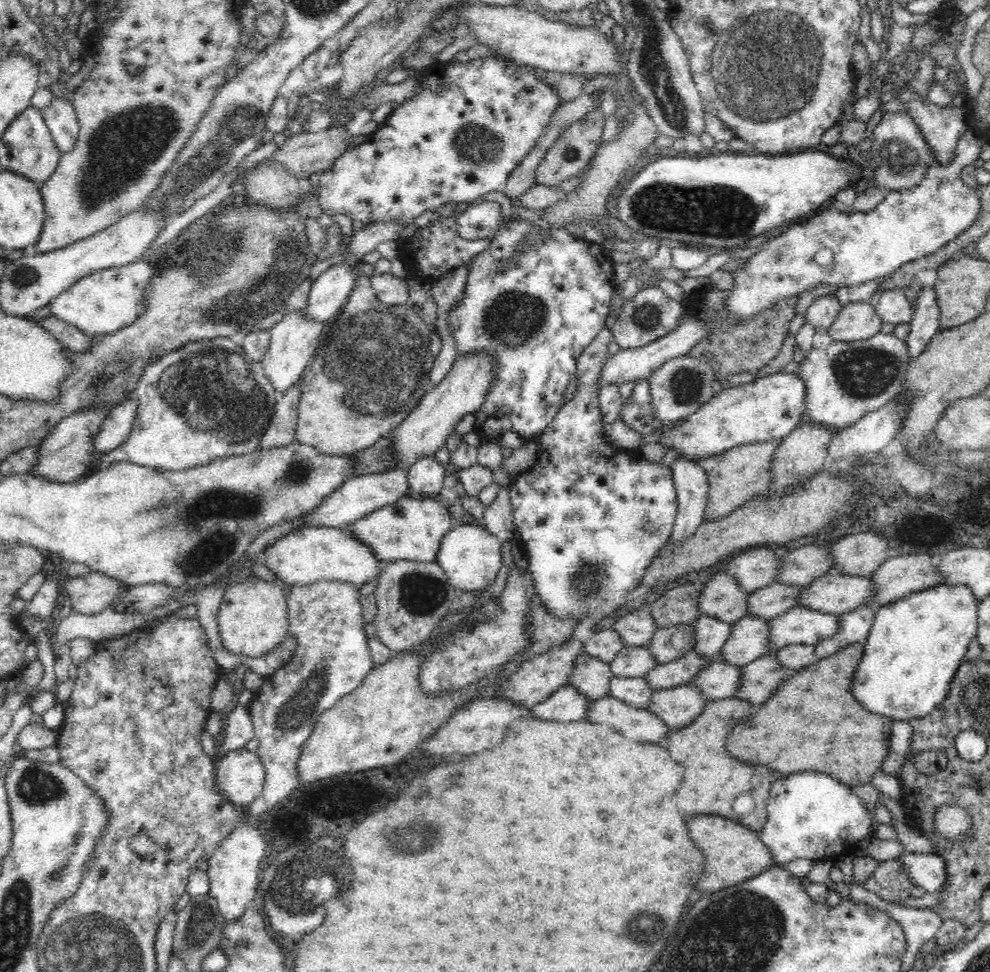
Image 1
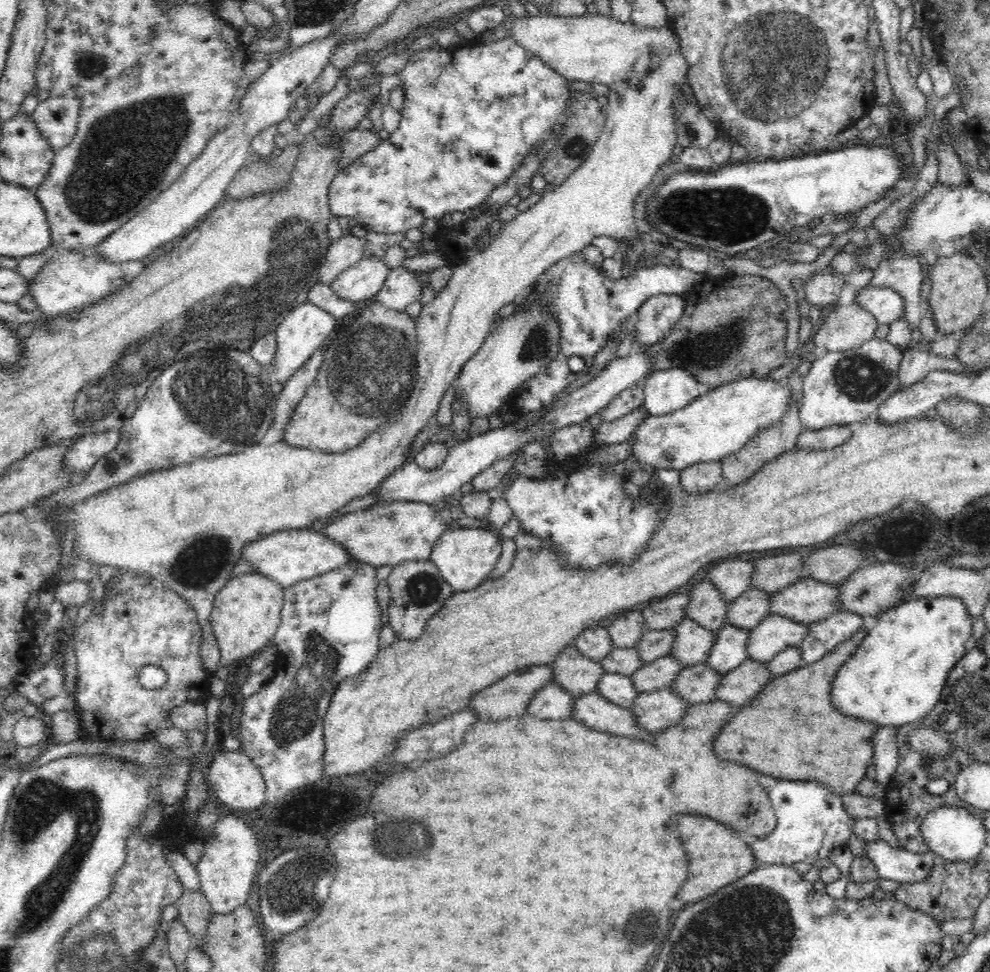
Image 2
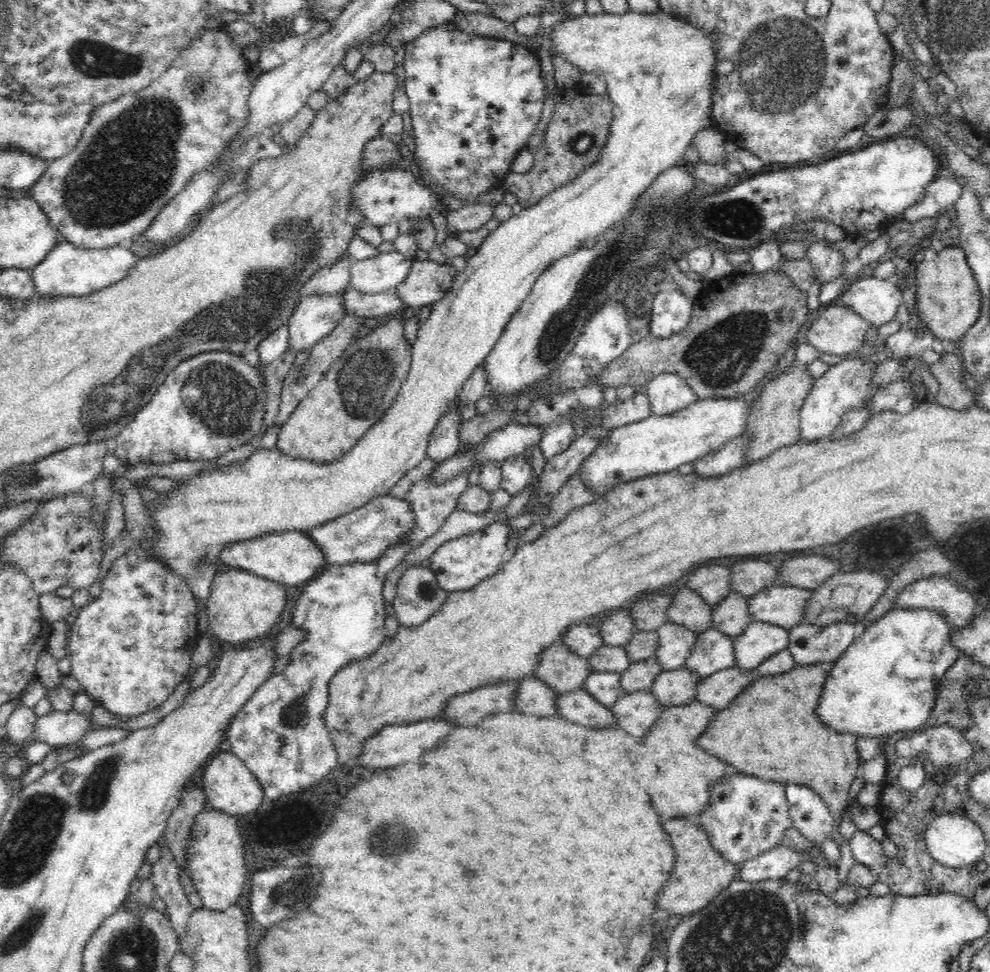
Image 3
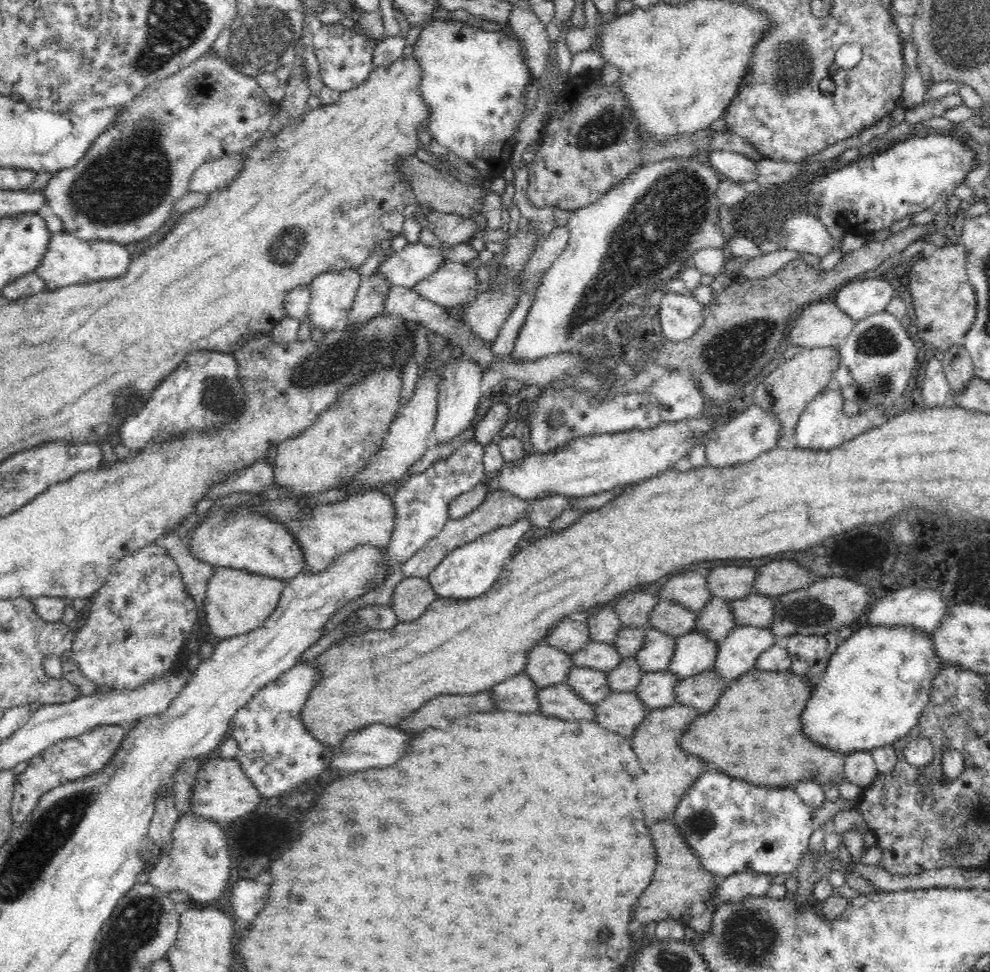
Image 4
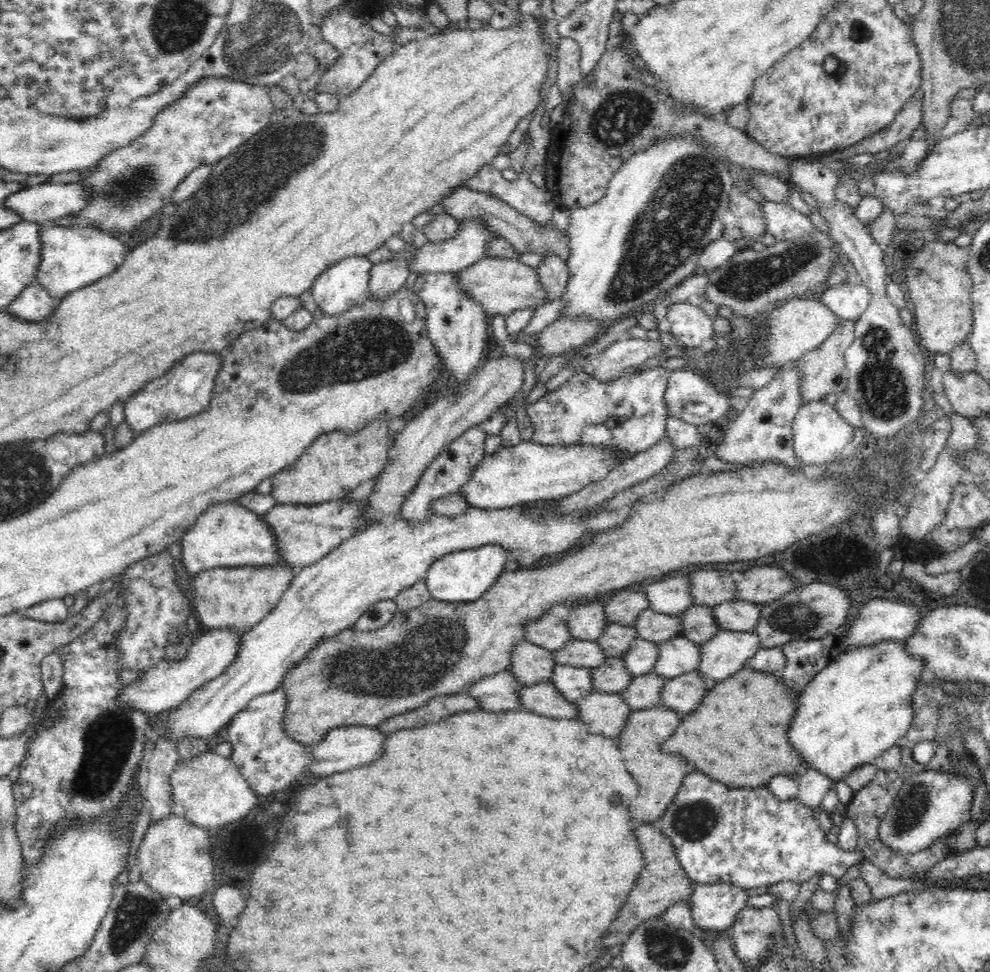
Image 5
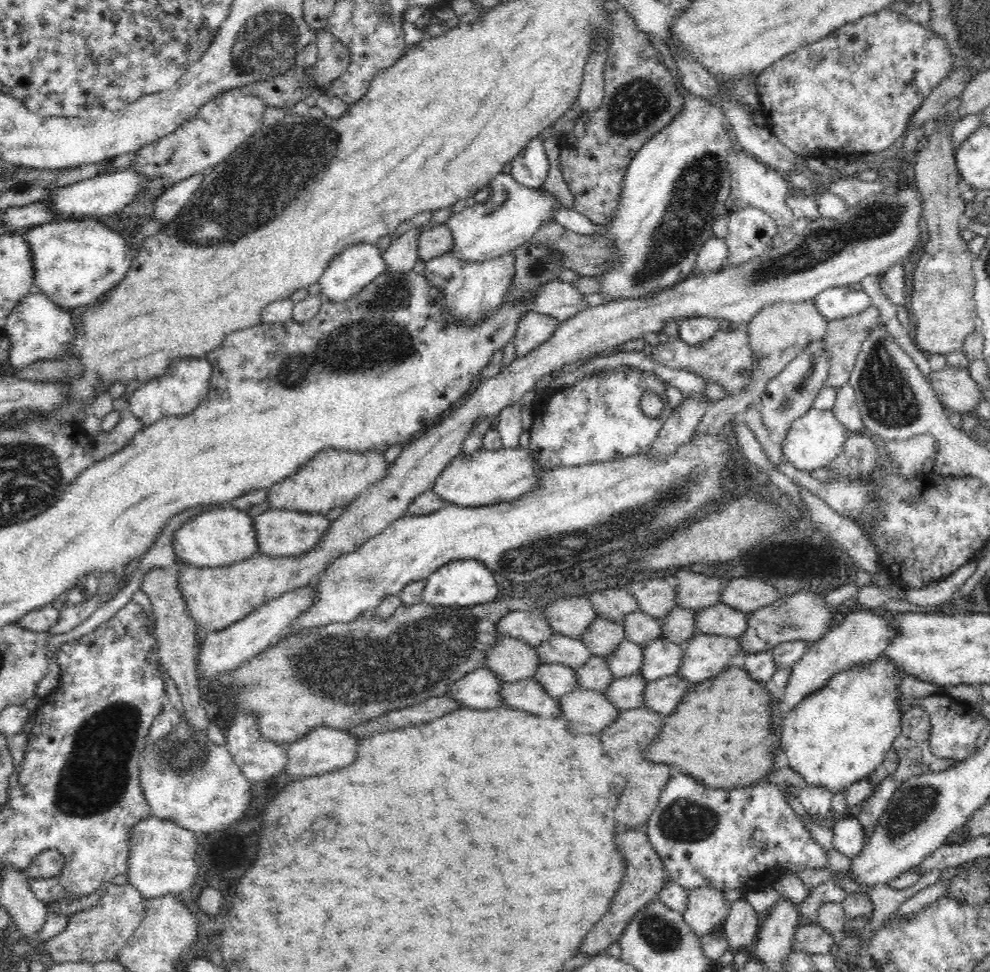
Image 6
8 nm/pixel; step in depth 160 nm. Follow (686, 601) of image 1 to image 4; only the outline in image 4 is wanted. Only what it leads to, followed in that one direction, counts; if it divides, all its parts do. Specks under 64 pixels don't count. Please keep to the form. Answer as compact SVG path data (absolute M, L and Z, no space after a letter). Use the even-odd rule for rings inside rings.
M636 589L623 595L612 606L624 627L646 628L649 626L650 614L658 601L658 596Z

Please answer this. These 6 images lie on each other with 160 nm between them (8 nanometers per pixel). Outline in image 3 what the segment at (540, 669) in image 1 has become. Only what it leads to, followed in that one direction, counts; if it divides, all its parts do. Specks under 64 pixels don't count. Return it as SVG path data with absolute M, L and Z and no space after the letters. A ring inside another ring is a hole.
M520 681L489 684L473 691L456 695L446 702L446 708L438 714L442 719L452 720L462 726L474 726L498 712L512 712L514 696Z

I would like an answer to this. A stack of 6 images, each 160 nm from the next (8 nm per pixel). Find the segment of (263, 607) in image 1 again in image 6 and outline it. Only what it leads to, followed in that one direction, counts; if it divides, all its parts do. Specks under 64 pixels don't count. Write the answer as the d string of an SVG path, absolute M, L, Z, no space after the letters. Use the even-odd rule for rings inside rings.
M914 185L889 194L874 193L847 207L842 218L832 220L820 217L810 221L803 233L788 234L784 244L752 260L688 277L673 287L644 298L604 302L560 321L546 342L524 356L517 356L497 375L483 378L441 421L409 440L397 459L388 465L386 476L370 484L347 506L344 513L332 522L317 548L290 557L259 553L217 568L197 568L185 564L176 566L174 573L178 577L178 589L186 601L186 607L198 627L220 630L246 618L268 600L307 586L326 568L330 568L333 560L362 548L362 544L382 534L394 520L407 515L412 501L432 489L444 468L461 454L462 445L472 427L480 424L486 416L499 416L507 406L521 404L544 386L549 373L564 364L619 346L632 338L643 338L650 332L660 334L668 320L678 322L688 317L708 317L745 324L774 302L807 301L827 288L847 287L866 276L880 276L914 250L920 240L922 213L922 199Z

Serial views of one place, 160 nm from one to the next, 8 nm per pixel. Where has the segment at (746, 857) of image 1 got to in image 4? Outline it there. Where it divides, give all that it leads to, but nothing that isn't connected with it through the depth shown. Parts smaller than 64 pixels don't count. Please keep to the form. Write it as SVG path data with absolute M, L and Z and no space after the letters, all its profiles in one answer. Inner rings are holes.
M658 822L650 828L652 840L656 846L656 870L650 880L644 896L634 908L634 918L641 923L660 922L673 918L684 924L690 933L707 933L715 911L714 892L718 890L720 879L706 872L700 866L700 859L690 845L686 845L686 837L674 822Z

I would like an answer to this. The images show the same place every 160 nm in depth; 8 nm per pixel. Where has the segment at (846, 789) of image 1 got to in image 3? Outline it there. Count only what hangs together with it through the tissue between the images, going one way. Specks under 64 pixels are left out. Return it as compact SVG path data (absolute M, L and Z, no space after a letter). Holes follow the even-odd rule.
M787 783L785 793L793 828L815 844L815 848L820 848L822 842L837 830L829 806L817 792L806 785ZM778 845L753 859L739 864L738 879L757 883L762 879L784 879L786 874L808 861L808 855L784 845Z

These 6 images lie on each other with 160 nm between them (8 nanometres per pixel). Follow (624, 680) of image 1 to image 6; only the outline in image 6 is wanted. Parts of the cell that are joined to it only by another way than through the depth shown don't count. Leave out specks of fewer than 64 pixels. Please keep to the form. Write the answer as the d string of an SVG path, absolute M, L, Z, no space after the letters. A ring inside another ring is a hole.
M541 664L534 674L534 679L552 698L560 699L577 689L576 670L564 664Z

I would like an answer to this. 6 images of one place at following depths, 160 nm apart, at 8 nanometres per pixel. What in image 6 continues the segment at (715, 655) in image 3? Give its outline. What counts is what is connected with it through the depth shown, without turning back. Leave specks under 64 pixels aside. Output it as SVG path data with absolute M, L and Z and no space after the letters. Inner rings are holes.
M664 638L653 640L644 646L643 652L644 664L640 673L646 682L675 675L685 656L684 646Z

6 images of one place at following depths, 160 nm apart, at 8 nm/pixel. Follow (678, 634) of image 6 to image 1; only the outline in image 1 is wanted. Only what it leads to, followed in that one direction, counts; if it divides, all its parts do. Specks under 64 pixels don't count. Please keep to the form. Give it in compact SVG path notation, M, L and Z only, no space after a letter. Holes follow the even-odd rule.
M773 583L748 596L748 615L772 621L798 605L804 587Z

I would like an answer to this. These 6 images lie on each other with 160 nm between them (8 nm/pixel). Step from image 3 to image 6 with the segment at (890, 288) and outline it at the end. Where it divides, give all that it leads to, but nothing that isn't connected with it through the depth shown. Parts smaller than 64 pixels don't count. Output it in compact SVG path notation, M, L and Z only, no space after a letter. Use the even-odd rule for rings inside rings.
M839 286L827 288L813 299L816 309L830 322L858 315L872 305L870 296L862 290Z

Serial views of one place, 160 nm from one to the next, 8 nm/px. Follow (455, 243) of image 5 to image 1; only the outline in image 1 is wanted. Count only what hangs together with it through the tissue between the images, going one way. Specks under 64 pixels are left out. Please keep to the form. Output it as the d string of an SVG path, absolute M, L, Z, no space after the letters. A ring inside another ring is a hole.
M332 265L314 279L303 313L318 322L335 318L346 305L356 277L355 268Z

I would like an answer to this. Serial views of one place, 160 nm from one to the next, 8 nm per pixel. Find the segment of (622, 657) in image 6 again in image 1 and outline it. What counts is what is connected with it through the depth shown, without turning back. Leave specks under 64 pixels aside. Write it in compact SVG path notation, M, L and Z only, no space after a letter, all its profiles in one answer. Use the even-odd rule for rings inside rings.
M701 614L691 624L694 627L693 651L709 660L721 653L732 632L730 623L706 614Z

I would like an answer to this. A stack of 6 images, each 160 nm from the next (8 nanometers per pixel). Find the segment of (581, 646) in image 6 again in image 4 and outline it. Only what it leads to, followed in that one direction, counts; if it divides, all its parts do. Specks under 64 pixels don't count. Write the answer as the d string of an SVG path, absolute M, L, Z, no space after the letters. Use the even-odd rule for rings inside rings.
M591 641L585 648L572 654L572 663L578 668L594 668L602 672L612 672L622 662L614 645Z

